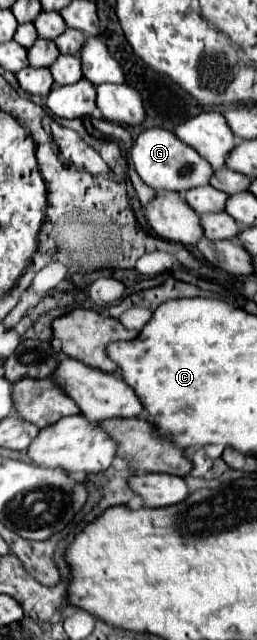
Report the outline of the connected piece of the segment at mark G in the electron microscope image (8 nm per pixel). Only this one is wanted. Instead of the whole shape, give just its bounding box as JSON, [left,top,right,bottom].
[131,128,213,192]

